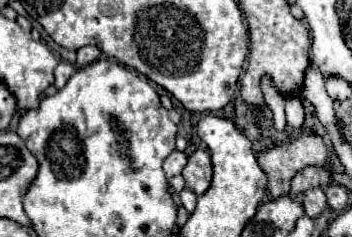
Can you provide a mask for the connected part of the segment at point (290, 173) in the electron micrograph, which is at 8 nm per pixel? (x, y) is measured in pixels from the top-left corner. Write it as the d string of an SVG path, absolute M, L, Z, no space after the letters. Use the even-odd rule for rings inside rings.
M304 131L292 143L276 145L258 155L258 163L268 175L268 191L274 199L290 193L292 177L304 167L318 165L318 167L330 169L326 161L328 161L328 155L326 155L326 145L322 137L308 131Z

